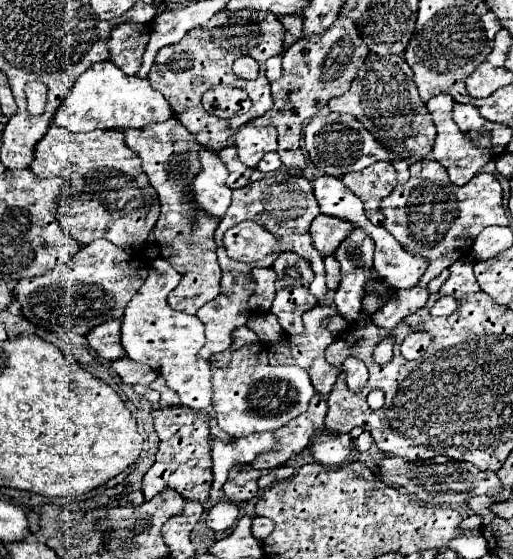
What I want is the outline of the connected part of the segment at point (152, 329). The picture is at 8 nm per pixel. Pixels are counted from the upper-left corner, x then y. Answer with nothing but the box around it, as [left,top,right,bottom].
[120,258,212,410]

